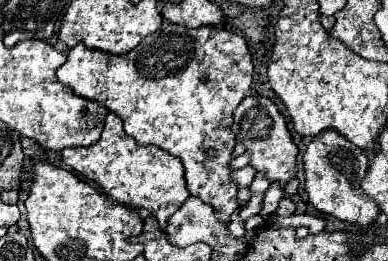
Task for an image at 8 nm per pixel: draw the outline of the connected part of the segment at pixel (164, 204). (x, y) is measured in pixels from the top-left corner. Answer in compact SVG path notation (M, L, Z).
M108 123L102 131L102 137L94 145L64 149L62 159L72 171L84 175L90 181L96 181L98 187L114 201L150 211L158 219L162 229L166 227L168 217L190 195L184 179L184 169L178 157L172 157L170 153L156 149L152 145L138 145L132 137L108 129Z

